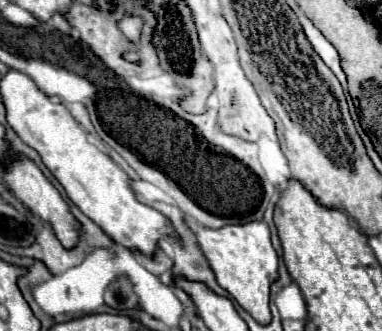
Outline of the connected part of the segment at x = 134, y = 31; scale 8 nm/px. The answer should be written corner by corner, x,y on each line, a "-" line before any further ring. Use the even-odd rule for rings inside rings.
125,17
121,23
119,23
121,31
131,39
131,41
137,41
139,39
139,29
141,29
141,19
139,17

